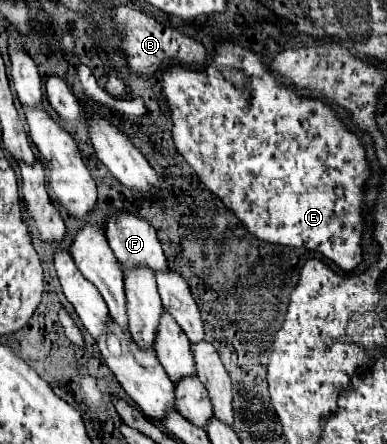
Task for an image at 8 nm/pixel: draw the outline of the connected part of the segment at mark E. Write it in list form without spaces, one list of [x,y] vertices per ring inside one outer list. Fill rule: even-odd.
[[[224,44],[204,70],[170,68],[164,72],[162,90],[172,112],[172,138],[178,152],[194,168],[204,186],[238,214],[244,228],[260,240],[306,246],[330,258],[344,272],[362,262],[362,186],[368,164],[362,142],[320,100],[310,100],[286,90],[254,52]]]

